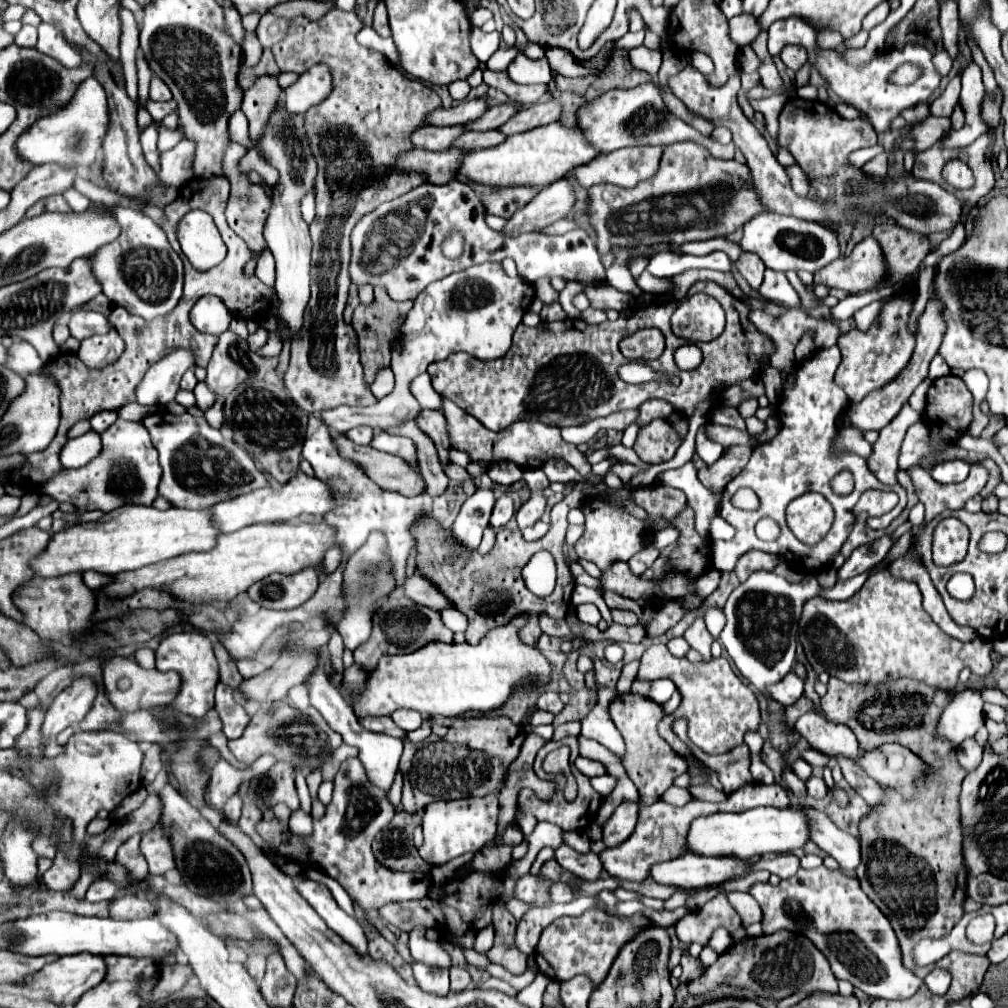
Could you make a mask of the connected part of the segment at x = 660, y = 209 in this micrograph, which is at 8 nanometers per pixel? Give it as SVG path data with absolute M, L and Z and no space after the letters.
M682 141L664 147L658 173L638 183L634 189L624 189L618 185L594 185L590 187L588 217L596 229L596 247L600 253L608 253L610 245L656 245L656 243L686 243L686 241L706 241L714 237L730 237L742 229L754 215L766 213L762 197L752 189L752 173L744 163L722 161L710 155L702 145Z

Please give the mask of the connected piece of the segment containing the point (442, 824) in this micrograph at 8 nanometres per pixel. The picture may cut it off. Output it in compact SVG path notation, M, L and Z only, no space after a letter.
M496 793L486 797L468 797L456 801L436 801L430 803L424 811L424 843L418 849L422 859L430 865L444 865L454 857L460 857L468 851L480 851L484 843L492 841L498 831L500 803Z

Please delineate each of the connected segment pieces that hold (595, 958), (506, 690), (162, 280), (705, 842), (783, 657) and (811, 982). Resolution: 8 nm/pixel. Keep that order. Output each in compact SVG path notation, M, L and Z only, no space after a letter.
M586 911L580 917L558 917L552 921L540 937L540 943L536 947L536 965L540 973L550 977L552 981L566 981L574 975L588 975L594 983L604 981L608 975L608 969L618 955L618 951L646 925L650 925L644 917L616 917L608 915L604 911Z
M526 615L510 625L488 631L480 643L430 643L408 655L384 655L376 671L366 679L364 693L354 703L358 717L392 715L396 709L412 709L422 715L462 717L466 713L488 713L500 709L516 689L532 687L544 691L552 679L550 661L522 641L520 631L528 623Z
M118 205L106 211L118 221L120 235L90 257L90 267L96 281L102 285L102 293L112 305L120 305L144 319L154 319L172 311L182 297L184 269L182 259L170 247L166 233L134 207Z
M754 807L742 813L714 813L694 819L688 833L688 847L698 855L738 855L738 857L764 857L784 855L804 849L810 841L810 825L804 811L792 807Z
M756 571L750 575L748 581L740 583L728 597L724 605L726 625L720 633L720 641L726 647L738 671L766 695L764 687L778 683L796 663L796 633L804 601L812 597L824 597L830 601L850 599L860 591L866 579L868 575L862 573L838 581L834 587L826 589L816 581L816 577L806 577L794 585L774 573Z
M776 931L772 935L746 937L738 945L732 945L728 951L724 951L698 981L690 981L688 991L702 993L720 983L746 987L756 991L760 997L768 997L774 1001L798 991L838 991L838 981L830 969L828 959L810 939L794 931Z

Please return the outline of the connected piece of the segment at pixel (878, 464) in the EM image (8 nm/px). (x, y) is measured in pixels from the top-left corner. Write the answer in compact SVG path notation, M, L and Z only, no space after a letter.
M906 405L894 421L890 421L882 431L878 441L872 445L874 453L868 459L868 469L878 477L880 483L884 485L896 485L896 473L898 473L898 455L900 455L900 445L904 441L906 429L920 421L920 415Z

